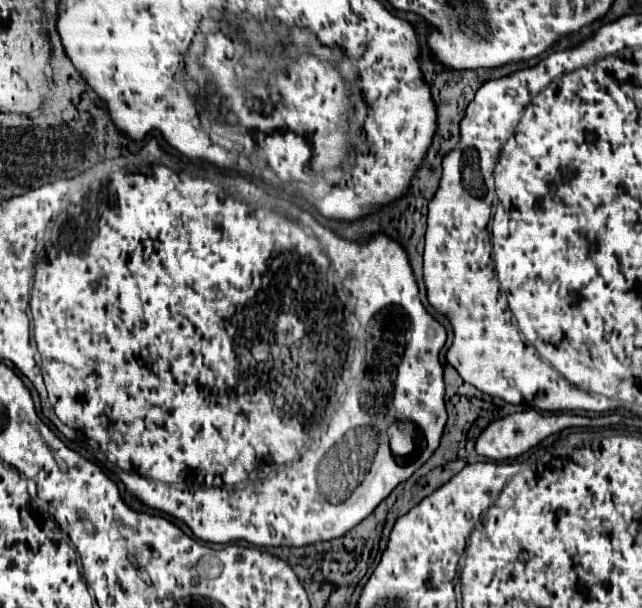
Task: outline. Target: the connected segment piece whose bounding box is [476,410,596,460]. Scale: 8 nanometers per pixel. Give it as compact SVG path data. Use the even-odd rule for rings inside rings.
M536 410L510 414L506 418L500 418L500 420L492 422L480 434L480 438L476 440L476 452L490 458L490 460L510 460L510 458L516 458L516 456L524 454L526 450L530 450L532 446L536 446L544 438L548 438L548 436L552 436L556 432L562 432L564 428L594 427L595 419L574 414L542 414L542 412L536 412Z

